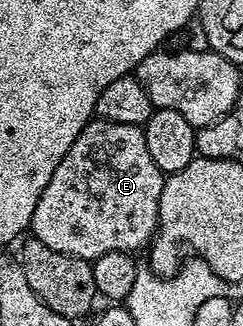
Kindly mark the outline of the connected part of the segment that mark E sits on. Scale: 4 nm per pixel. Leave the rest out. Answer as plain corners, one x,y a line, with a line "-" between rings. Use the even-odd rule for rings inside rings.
92,119
84,131
76,135
72,147
68,147
68,155
60,159
60,167
52,171
52,179
48,179
48,187
44,187
40,203
36,203
29,232
40,239
40,243
52,247
52,251
67,253
91,263
100,255
108,255
108,251
138,251
157,230
160,191
165,182
166,177
160,167
156,167
156,163
152,163
152,155
148,155
148,143
144,143
139,126

